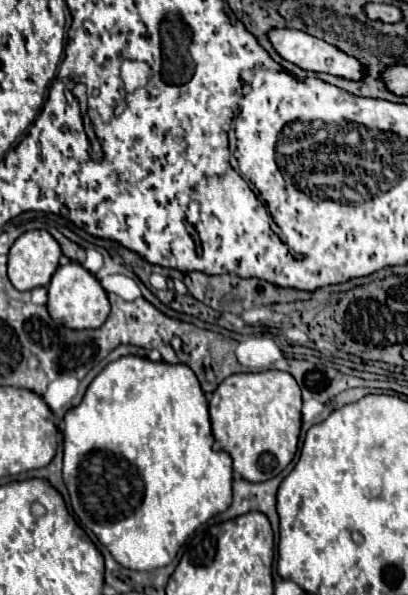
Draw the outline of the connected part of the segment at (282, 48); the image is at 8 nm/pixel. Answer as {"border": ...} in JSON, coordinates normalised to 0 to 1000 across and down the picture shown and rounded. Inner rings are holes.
{"border":[[[669,49],[659,52],[659,69],[669,76],[669,82],[708,106],[748,116],[748,119],[792,119],[792,123],[811,123],[826,129],[846,129],[846,133],[885,133],[890,129],[890,113],[880,109],[875,99],[846,92],[841,86],[831,86],[826,79],[797,72],[792,66],[777,66],[748,52],[718,52],[718,49]]]}

